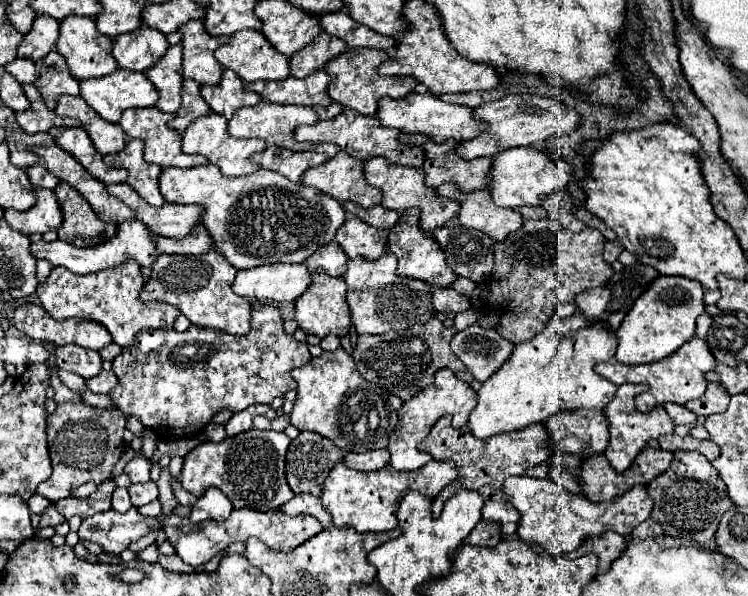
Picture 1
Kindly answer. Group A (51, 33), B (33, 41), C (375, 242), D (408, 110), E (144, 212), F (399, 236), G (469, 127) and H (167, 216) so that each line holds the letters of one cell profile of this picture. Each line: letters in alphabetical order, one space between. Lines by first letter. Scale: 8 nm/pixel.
A B
C
D G
E H
F

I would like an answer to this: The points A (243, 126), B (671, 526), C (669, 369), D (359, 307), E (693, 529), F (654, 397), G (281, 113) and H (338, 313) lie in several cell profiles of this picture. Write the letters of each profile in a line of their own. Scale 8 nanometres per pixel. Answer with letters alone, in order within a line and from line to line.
A G
B E
C F
D
H

